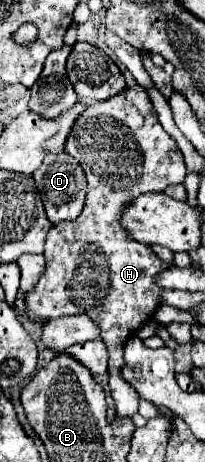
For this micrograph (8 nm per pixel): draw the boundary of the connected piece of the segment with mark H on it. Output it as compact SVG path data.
M127 87L119 95L107 101L99 101L95 105L89 105L83 115L75 121L71 135L67 137L65 151L81 163L85 177L87 177L87 199L81 215L75 221L65 221L59 225L53 225L47 243L45 243L45 259L47 269L43 277L39 279L37 287L29 293L27 301L27 313L37 319L53 319L61 315L89 315L101 329L101 339L105 339L109 347L109 389L111 397L115 399L115 411L119 417L131 417L137 413L139 397L137 391L125 379L121 379L121 363L123 363L123 345L127 339L131 339L139 325L153 319L155 309L159 307L159 293L161 289L153 285L153 277L163 269L157 255L151 251L151 247L145 247L143 243L137 243L129 239L129 235L123 231L119 223L119 215L123 213L123 207L129 205L133 199L147 191L165 191L169 185L183 183L187 169L183 163L183 155L171 135L165 133L161 127L157 113L149 101L149 95L143 91L143 87Z

